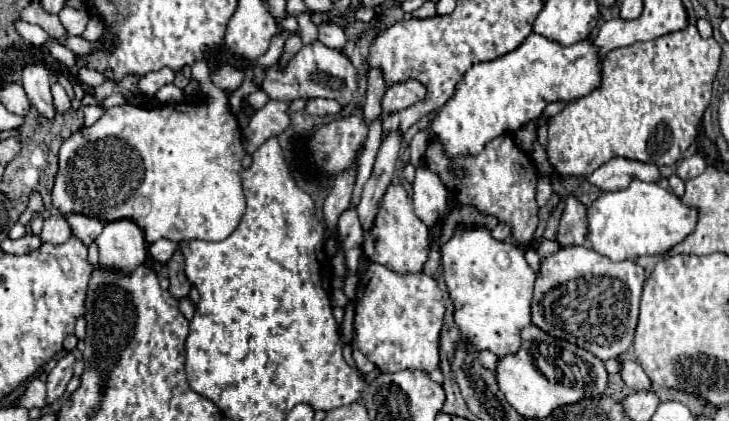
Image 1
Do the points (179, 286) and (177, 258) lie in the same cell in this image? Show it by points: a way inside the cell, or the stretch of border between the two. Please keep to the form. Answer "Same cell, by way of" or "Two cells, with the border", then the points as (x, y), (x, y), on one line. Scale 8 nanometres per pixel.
Same cell, by way of (174, 272)

